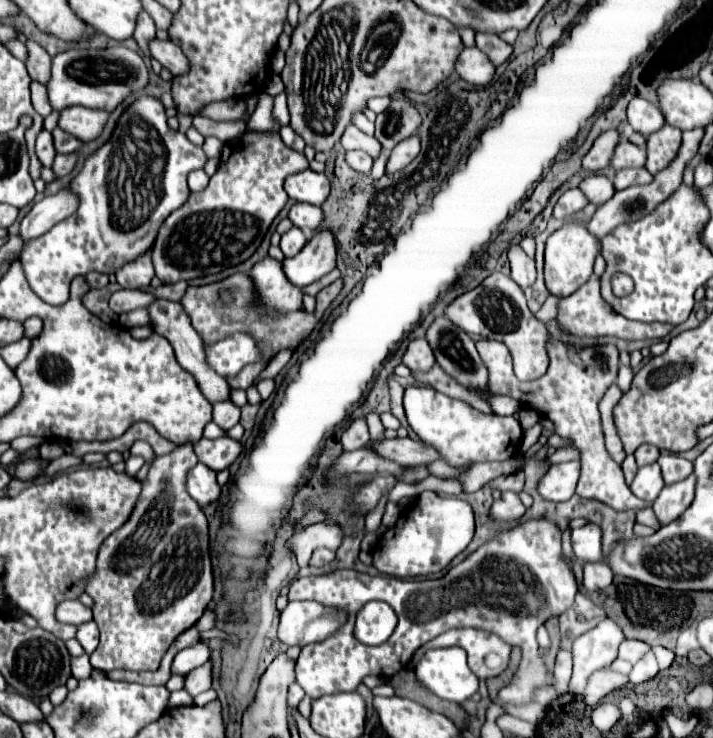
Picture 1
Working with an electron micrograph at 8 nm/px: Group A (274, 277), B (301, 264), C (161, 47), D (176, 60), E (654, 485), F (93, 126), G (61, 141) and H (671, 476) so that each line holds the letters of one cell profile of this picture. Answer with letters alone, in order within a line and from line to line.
A
B
C D
E
F
G
H

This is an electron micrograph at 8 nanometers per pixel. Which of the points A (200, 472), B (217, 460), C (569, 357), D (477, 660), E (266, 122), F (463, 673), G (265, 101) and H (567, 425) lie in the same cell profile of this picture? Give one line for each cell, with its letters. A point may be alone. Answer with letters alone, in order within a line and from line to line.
A
B
C H
D
E G
F

